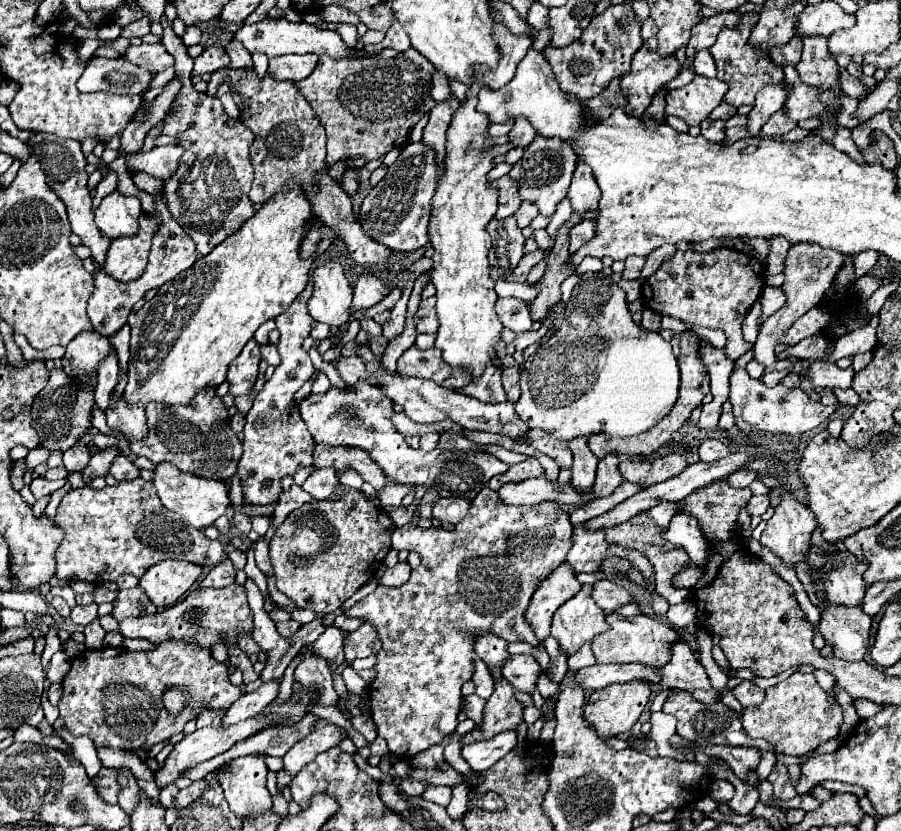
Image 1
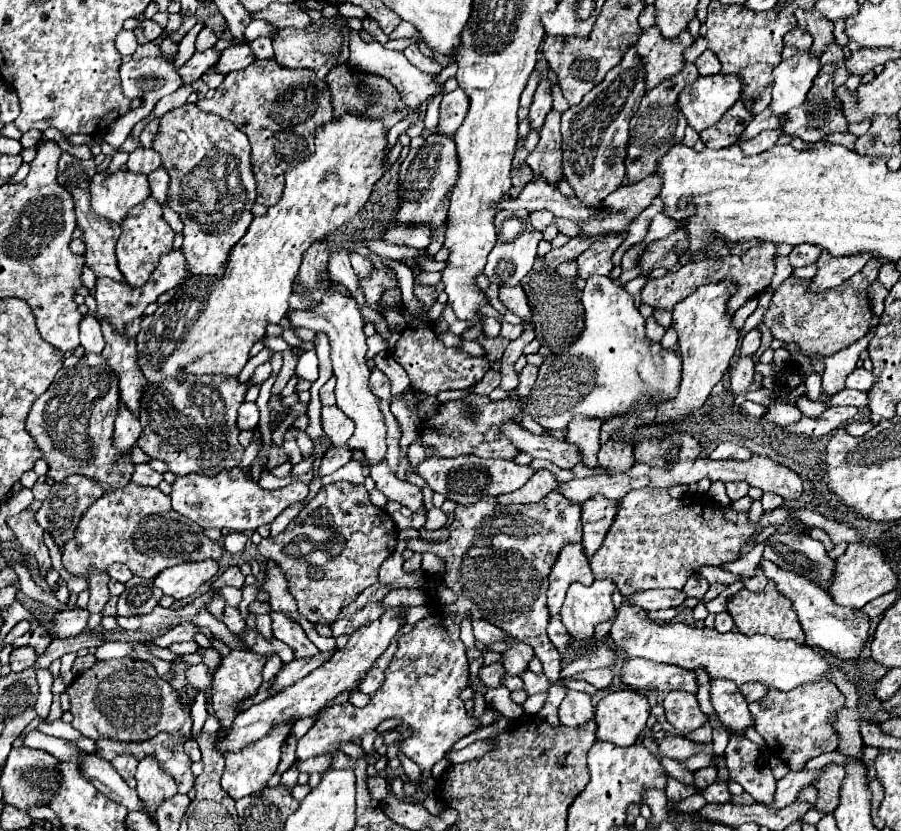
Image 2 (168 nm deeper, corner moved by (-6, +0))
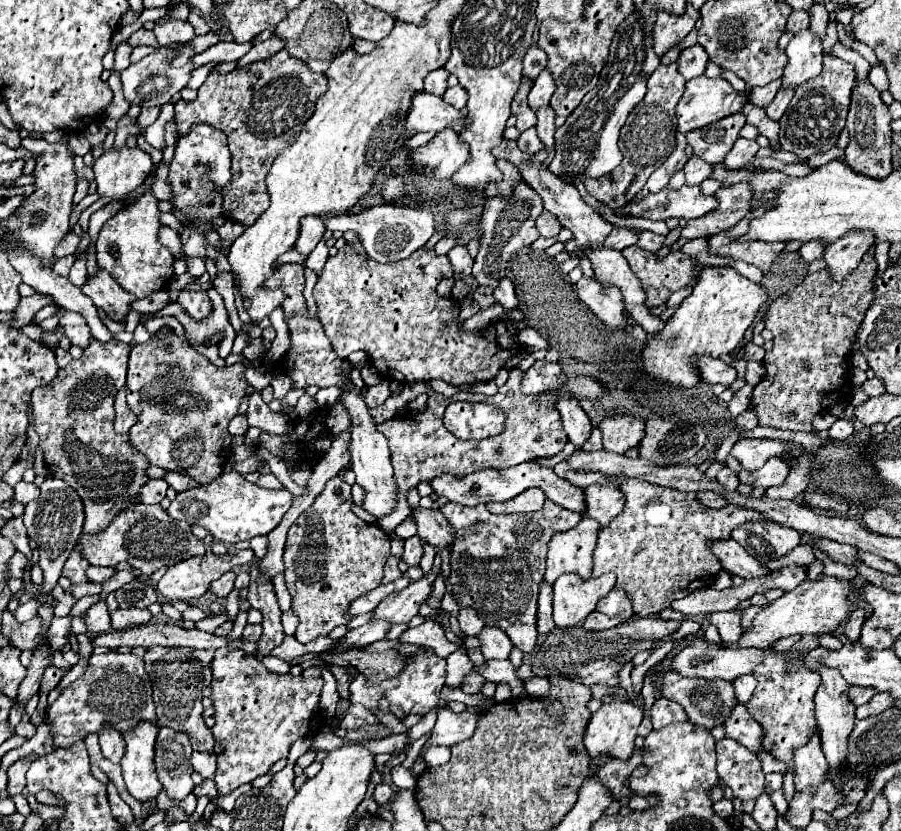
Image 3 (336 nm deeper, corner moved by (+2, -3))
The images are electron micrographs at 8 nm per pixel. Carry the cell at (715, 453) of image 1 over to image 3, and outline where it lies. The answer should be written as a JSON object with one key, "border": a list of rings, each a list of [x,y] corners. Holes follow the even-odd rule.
{"border":[[[738,439],[732,445],[730,455],[736,457],[742,467],[754,471],[756,467],[762,467],[762,463],[766,463],[766,459],[780,457],[788,451],[790,451],[790,445],[786,445],[778,439]]]}

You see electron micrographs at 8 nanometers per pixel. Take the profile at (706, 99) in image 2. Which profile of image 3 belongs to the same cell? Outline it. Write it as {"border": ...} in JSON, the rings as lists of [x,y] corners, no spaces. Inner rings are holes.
{"border":[[[706,75],[696,77],[686,83],[686,91],[678,101],[678,131],[688,133],[738,113],[744,101],[746,99],[726,79],[710,79]]]}

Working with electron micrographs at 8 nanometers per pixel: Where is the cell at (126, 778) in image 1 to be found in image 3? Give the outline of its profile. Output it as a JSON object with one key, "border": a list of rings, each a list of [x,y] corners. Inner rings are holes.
{"border":[[[104,727],[104,731],[100,731],[98,737],[100,737],[100,747],[106,759],[110,759],[112,763],[120,763],[120,759],[124,757],[124,747],[126,747],[124,737],[118,731],[112,731],[110,727]]]}

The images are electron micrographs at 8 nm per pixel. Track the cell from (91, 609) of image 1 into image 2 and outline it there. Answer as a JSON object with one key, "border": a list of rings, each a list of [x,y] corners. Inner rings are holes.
{"border":[[[76,608],[76,610],[66,610],[66,612],[56,612],[52,616],[52,626],[48,628],[48,634],[52,638],[60,638],[60,640],[66,640],[66,638],[74,638],[78,636],[86,624],[88,624],[88,610],[86,608]]]}

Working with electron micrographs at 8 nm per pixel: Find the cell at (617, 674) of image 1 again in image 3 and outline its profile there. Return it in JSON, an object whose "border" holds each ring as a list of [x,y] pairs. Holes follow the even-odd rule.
{"border":[[[666,671],[660,675],[658,689],[660,689],[662,697],[680,703],[684,707],[684,711],[688,713],[690,721],[704,729],[722,725],[724,715],[728,715],[728,711],[732,711],[732,707],[736,705],[732,683],[724,683],[722,679],[688,679],[682,675],[674,675],[672,671]]]}

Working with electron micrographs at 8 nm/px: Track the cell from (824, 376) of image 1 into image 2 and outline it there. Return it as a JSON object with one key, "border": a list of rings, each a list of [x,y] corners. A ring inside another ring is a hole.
{"border":[[[856,368],[846,380],[846,388],[852,388],[852,390],[870,392],[872,386],[874,386],[874,376],[872,376],[872,372],[868,372],[864,368]]]}

